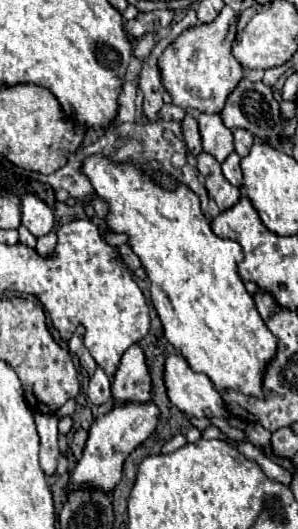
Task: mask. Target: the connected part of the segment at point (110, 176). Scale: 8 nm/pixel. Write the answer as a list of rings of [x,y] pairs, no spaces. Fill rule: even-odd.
[[[90,156],[82,162],[82,172],[90,178],[98,196],[108,202],[110,214],[106,216],[112,232],[126,232],[132,250],[140,256],[142,266],[150,280],[152,304],[162,320],[164,336],[174,350],[184,356],[194,372],[206,374],[220,390],[234,390],[246,396],[264,398],[262,380],[268,362],[276,356],[278,338],[266,328],[266,322],[256,310],[254,298],[244,288],[238,276],[238,262],[242,260],[242,246],[234,240],[218,238],[200,210],[200,200],[180,184],[176,190],[164,190],[144,176],[132,164],[112,164],[104,156]]]

